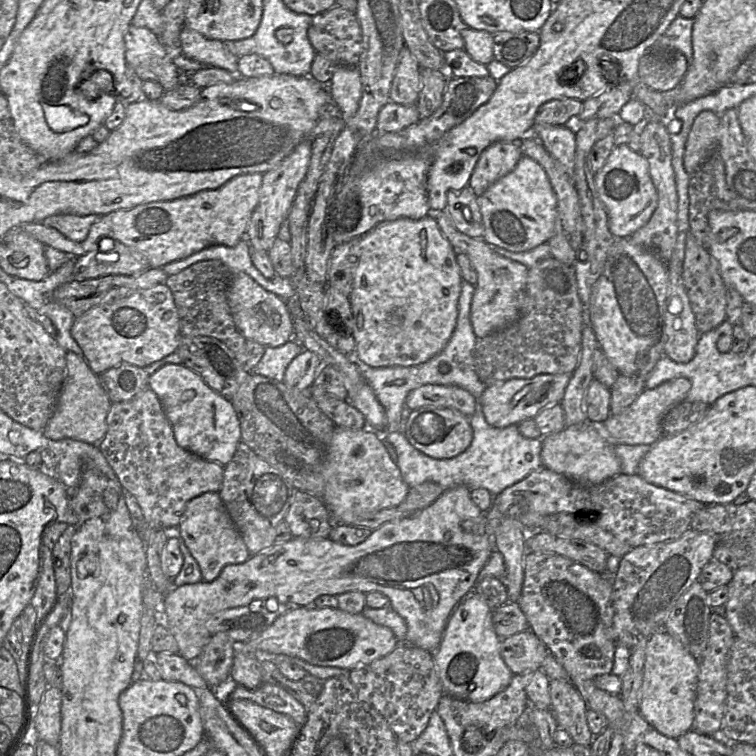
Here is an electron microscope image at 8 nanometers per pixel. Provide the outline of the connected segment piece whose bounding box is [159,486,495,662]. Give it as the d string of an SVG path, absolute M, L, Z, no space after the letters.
M456 486L454 488L446 490L434 503L429 507L411 514L410 516L403 517L399 520L392 520L387 522L377 529L372 530L370 536L363 542L351 546L343 545L337 543L328 538L297 538L293 537L287 542L276 542L270 548L255 554L251 555L245 562L239 564L229 564L226 565L219 576L211 581L206 582L204 580L193 583L185 584L182 586L177 586L167 592L164 595L162 601L162 620L159 624L165 624L169 631L174 636L178 644L178 653L185 658L186 660L193 662L198 656L202 653L203 648L208 643L211 638L211 634L206 628L207 621L217 612L229 608L245 606L252 602L253 600L265 600L271 602L269 604L278 605L280 603L293 603L298 606L313 606L313 602L316 598L321 595L340 595L345 592L350 591L360 591L365 594L373 591L381 592L385 594L390 599L390 607L395 610L404 620L407 627L406 636L403 642L422 648L426 651L434 653L439 648L444 631L446 629L448 619L450 618L452 612L455 610L457 605L470 593L474 590L475 586L478 583L478 576L487 563L491 553L495 549L495 533L492 535L492 526L487 519L487 511L482 511L471 499L471 490L466 486Z

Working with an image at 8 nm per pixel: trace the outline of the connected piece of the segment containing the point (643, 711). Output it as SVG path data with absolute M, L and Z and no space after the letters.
M666 631L648 638L639 712L659 733L673 739L692 730L699 676L696 658Z

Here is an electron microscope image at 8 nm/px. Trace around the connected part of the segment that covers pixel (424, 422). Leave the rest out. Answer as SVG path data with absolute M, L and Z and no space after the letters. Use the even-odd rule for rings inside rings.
M431 405L411 410L404 424L402 417L401 432L414 448L434 459L454 458L466 451L473 440L470 418L456 409Z

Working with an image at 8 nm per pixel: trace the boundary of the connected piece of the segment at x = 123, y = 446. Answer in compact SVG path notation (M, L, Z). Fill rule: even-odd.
M151 388L133 399L112 403L107 432L99 443L124 491L133 495L145 521L154 529L177 528L187 503L206 492L219 492L224 466L181 448L175 441L164 407Z

